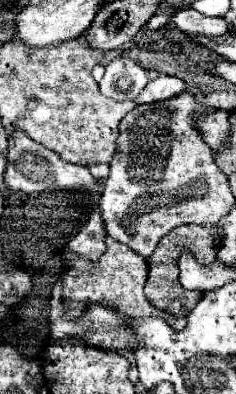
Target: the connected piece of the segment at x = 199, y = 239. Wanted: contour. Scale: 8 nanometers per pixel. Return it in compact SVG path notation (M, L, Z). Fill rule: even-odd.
M186 224L186 226L178 226L174 228L170 234L166 234L166 238L162 238L152 254L148 262L148 282L144 286L144 292L146 292L146 298L148 302L158 308L158 310L164 310L164 312L170 312L172 316L188 316L188 312L194 308L194 304L202 298L198 296L198 292L186 292L180 284L178 284L178 266L176 266L176 260L178 260L178 254L186 252L186 248L190 248L192 252L198 252L198 260L206 260L206 264L210 260L214 260L216 256L216 248L220 244L220 236L218 236L218 230L214 226L192 226L192 224Z

